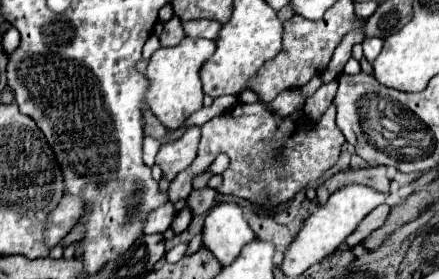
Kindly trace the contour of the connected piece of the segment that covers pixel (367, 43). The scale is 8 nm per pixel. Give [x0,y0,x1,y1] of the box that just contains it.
[362,37,382,63]

